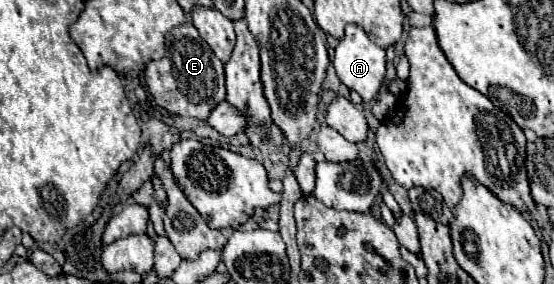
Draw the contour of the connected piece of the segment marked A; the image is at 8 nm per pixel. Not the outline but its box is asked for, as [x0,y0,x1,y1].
[333,24,387,102]

